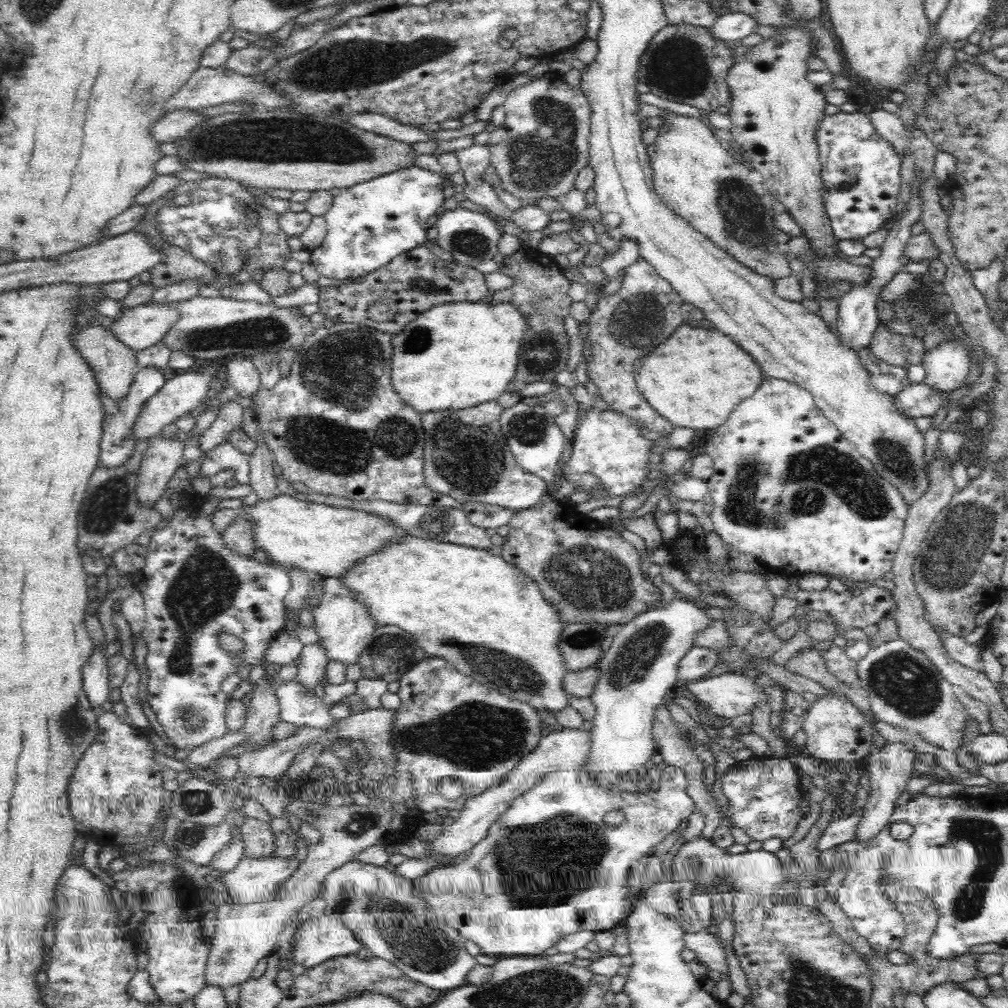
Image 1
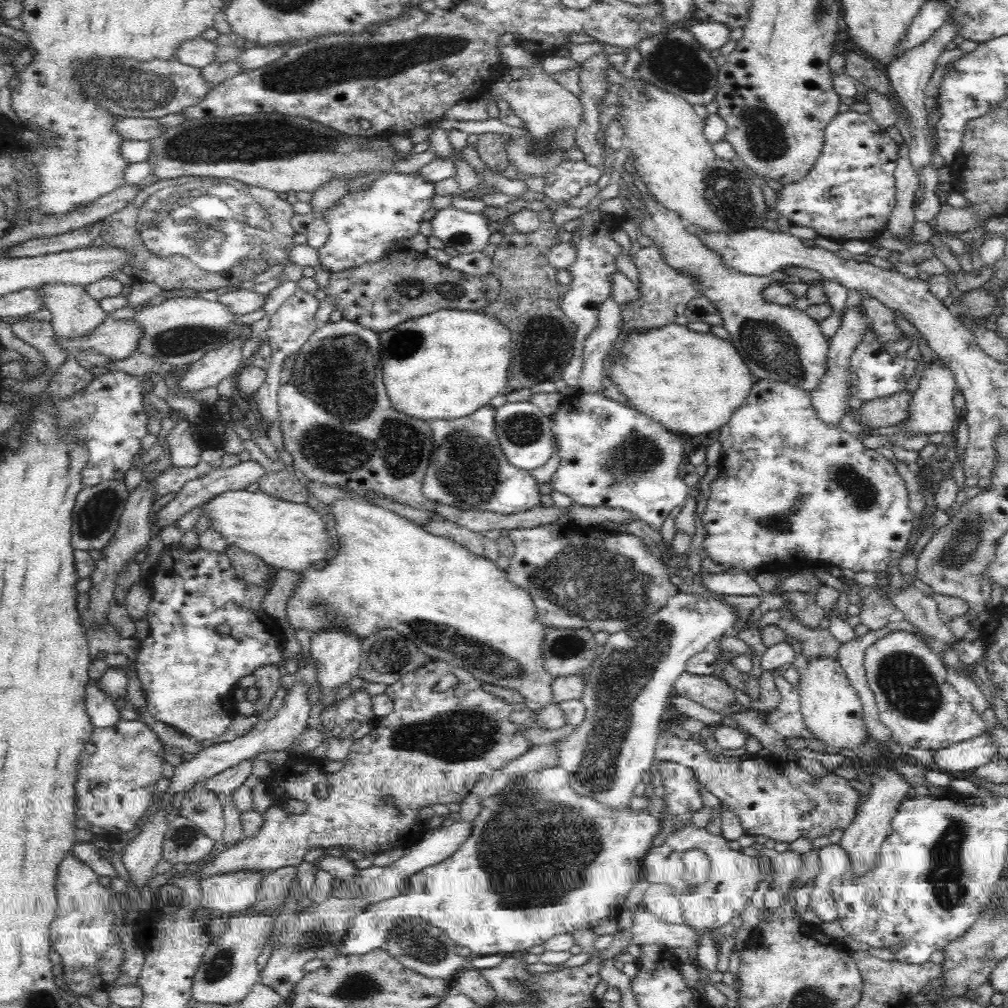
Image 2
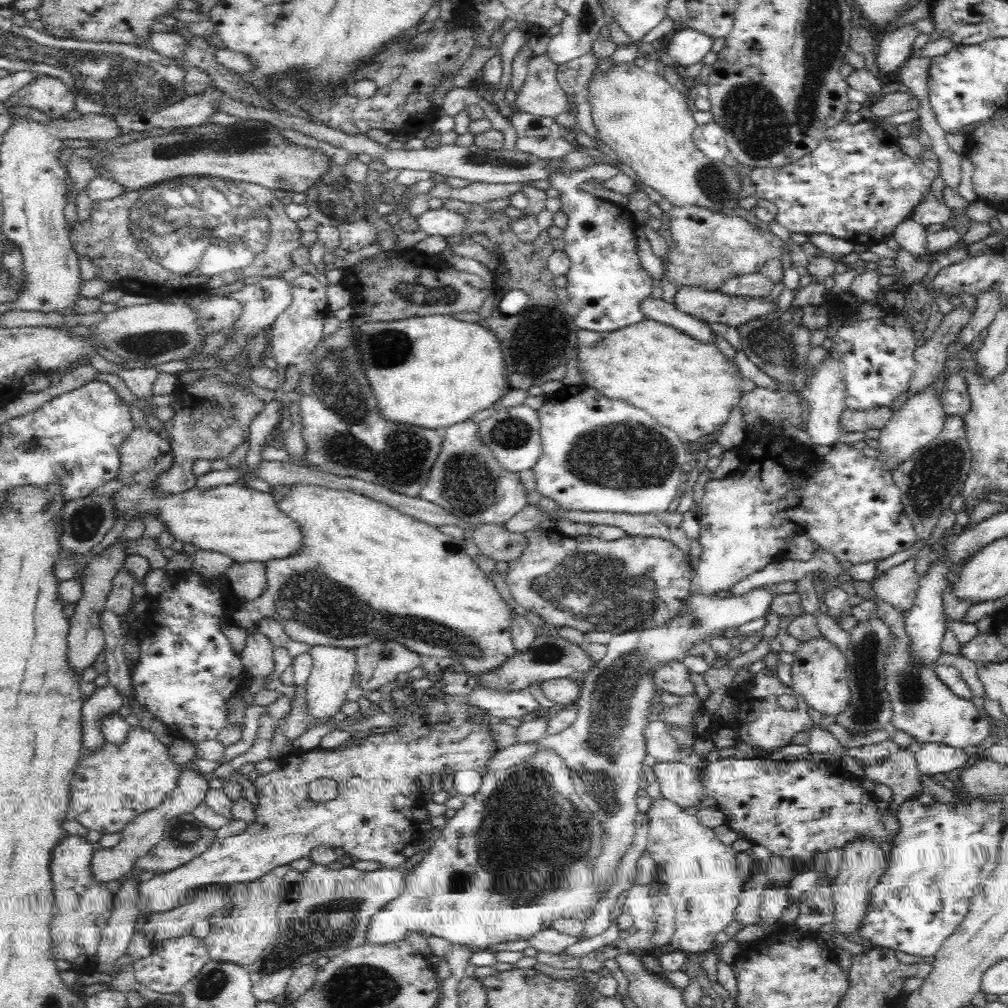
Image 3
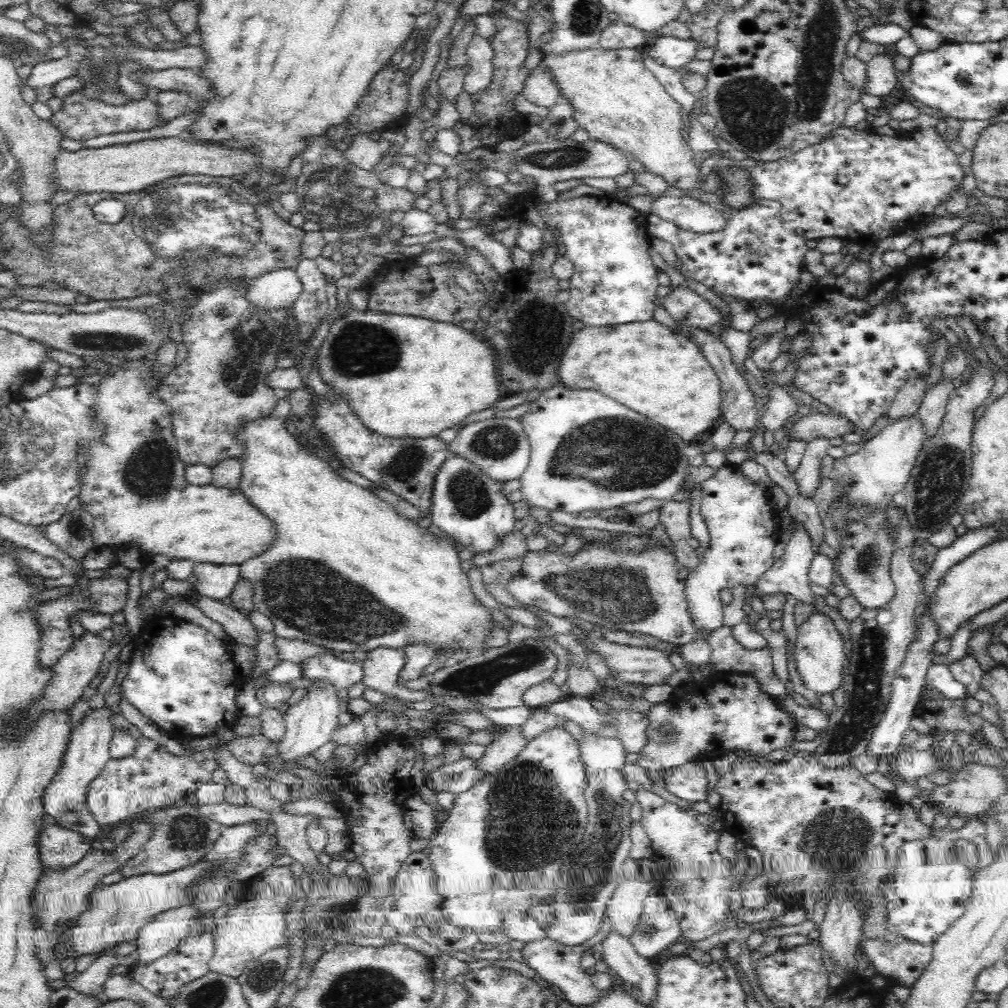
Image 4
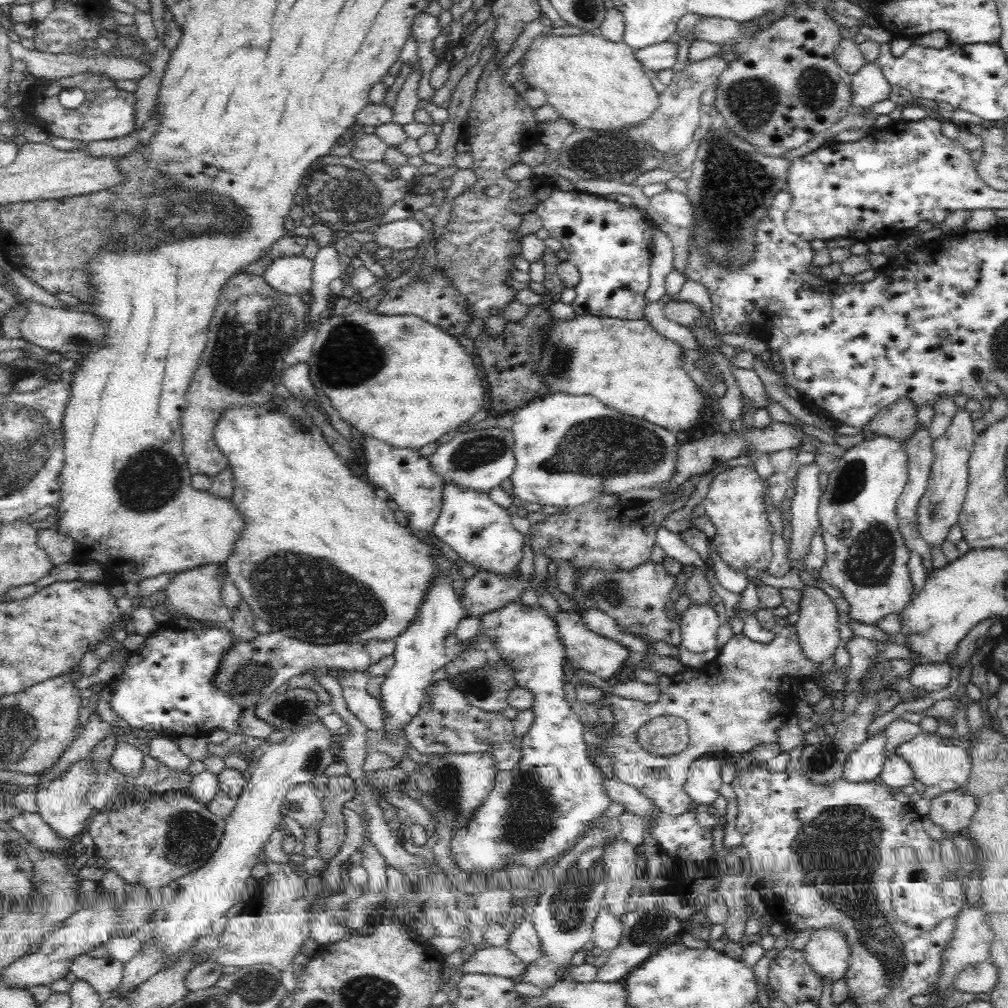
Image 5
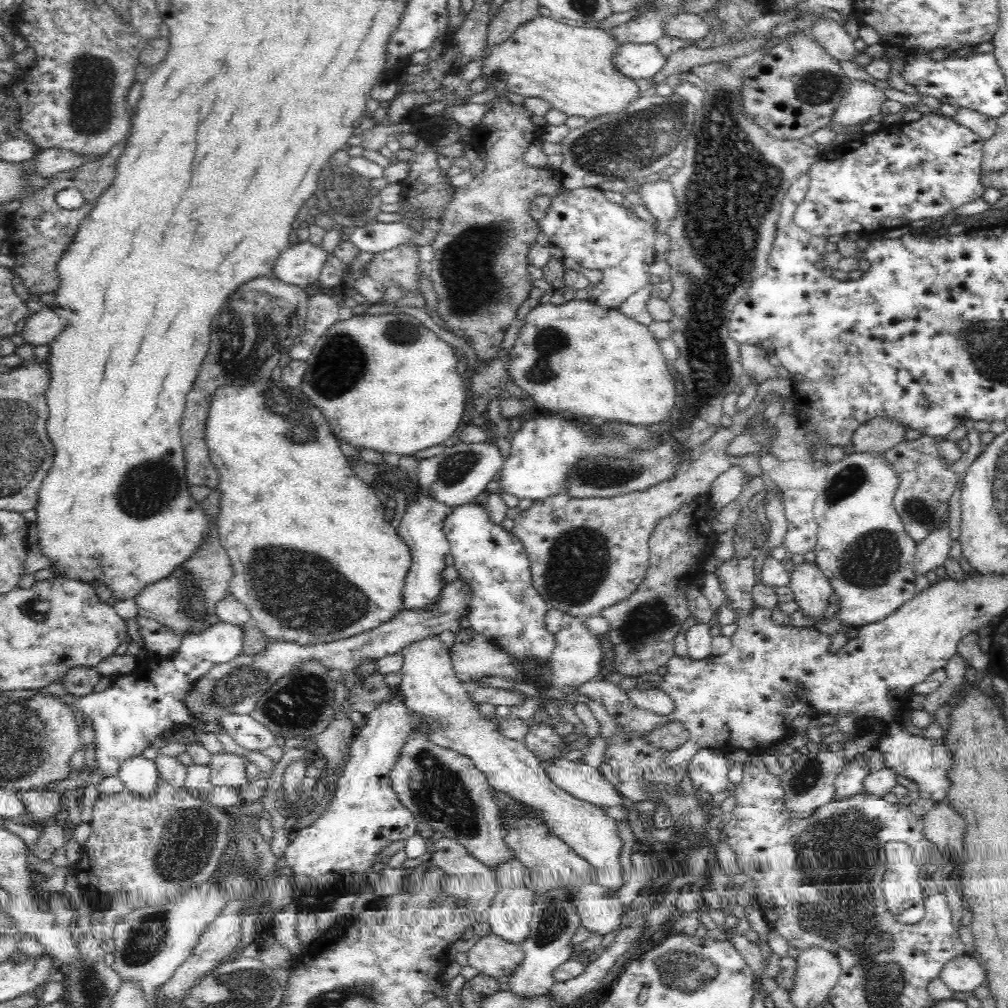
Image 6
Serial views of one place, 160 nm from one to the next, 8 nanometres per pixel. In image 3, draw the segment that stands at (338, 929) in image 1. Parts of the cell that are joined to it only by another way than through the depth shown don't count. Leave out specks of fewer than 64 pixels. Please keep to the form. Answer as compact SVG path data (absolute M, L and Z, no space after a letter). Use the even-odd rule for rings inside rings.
M550 749L546 750L538 750L538 752L531 756L530 759L527 759L526 762L517 764L516 766L507 768L506 770L501 770L497 775L494 775L491 779L485 778L483 784L480 786L479 792L470 795L464 799L463 808L457 810L455 816L452 819L447 820L447 825L441 830L442 834L440 838L436 839L430 846L427 851L427 855L422 859L422 862L415 866L405 878L405 888L403 889L402 894L398 896L398 898L388 902L377 914L374 914L372 918L370 918L370 925L368 928L368 933L365 939L365 944L384 944L384 943L392 943L397 941L405 941L405 939L411 933L420 933L426 936L436 936L438 938L443 938L444 940L448 940L453 945L458 944L459 946L470 947L473 951L487 951L490 952L491 947L493 945L497 945L499 943L507 943L507 942L516 942L520 940L530 940L532 936L536 936L538 932L542 932L542 930L550 930L553 929L552 925L557 919L561 918L570 918L570 919L578 919L584 922L591 914L591 910L596 907L596 902L601 902L604 899L604 894L602 894L602 898L598 898L598 894L594 894L594 886L590 886L590 870L592 868L588 868L586 866L586 862L590 862L590 860L594 860L594 858L586 858L586 853L590 852L592 848L588 848L584 842L588 840L588 826L584 826L586 822L590 822L590 818L592 818L593 812L587 807L587 804L577 795L577 792L574 790L572 786L572 779L570 779L570 769L566 766L566 763L558 756L558 754L554 753ZM657 762L653 766L656 778L664 778L666 800L682 808L699 808L705 794L697 767L681 762Z

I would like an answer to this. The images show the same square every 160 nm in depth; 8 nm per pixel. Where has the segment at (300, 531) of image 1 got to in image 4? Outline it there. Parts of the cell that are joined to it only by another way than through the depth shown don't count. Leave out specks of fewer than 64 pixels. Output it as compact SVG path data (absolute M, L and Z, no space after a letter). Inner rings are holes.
M138 360L134 362L128 362L126 366L122 366L122 370L114 372L114 376L106 378L100 386L98 386L98 393L96 394L95 406L92 408L92 417L96 418L96 425L100 426L100 429L104 430L104 433L100 438L94 440L92 443L84 443L84 450L80 453L84 454L88 458L87 463L82 468L79 468L79 484L80 484L80 508L87 513L91 513L91 517L94 518L94 527L92 528L92 534L94 544L99 547L105 546L118 546L119 550L125 549L126 546L134 544L138 546L142 552L151 552L153 556L156 554L164 554L164 556L170 556L175 560L182 560L187 558L192 562L213 562L214 564L237 564L241 565L246 562L247 559L254 558L257 555L261 555L275 538L275 525L266 517L261 510L255 508L250 501L247 500L245 494L236 488L218 488L212 483L204 486L191 485L185 479L185 464L179 460L177 454L177 442L174 439L172 431L172 422L169 408L162 403L161 396L156 394L156 390L152 390L154 382L152 382L152 376L150 376L150 368L146 366L140 366Z

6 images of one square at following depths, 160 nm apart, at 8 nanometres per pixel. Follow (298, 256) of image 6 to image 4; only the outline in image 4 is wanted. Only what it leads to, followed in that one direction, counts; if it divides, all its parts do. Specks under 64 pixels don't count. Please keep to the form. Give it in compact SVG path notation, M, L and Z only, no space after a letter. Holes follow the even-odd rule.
M288 268L273 270L249 280L248 298L258 310L276 310L291 306L302 290L296 271Z

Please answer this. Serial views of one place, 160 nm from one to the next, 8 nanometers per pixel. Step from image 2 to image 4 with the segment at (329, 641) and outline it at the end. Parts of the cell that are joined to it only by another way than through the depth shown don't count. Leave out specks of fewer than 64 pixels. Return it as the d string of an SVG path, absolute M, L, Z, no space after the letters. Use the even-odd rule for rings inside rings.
M314 680L304 688L305 695L283 713L285 735L278 742L278 755L284 760L282 766L296 766L296 760L310 756L316 748L330 741L331 734L340 726L338 715L341 710L341 698L330 681Z

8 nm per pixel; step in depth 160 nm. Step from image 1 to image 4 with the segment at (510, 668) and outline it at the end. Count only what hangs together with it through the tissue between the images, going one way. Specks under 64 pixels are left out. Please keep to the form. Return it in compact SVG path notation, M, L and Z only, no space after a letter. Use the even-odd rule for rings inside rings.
M270 418L256 419L255 422L248 423L248 426L246 426L242 432L238 432L238 438L240 438L240 442L242 442L244 451L244 468L242 468L241 481L238 487L245 494L247 500L250 501L256 509L261 510L264 514L266 514L266 517L275 525L275 538L272 539L271 545L265 551L263 551L261 555L247 559L246 562L243 562L240 565L241 577L251 582L251 586L254 591L254 608L272 620L277 636L290 640L300 639L304 642L314 643L316 646L322 647L323 649L353 653L357 653L358 651L367 653L370 652L370 650L377 649L378 646L386 646L403 650L405 647L412 646L414 643L428 643L430 646L436 647L440 650L448 650L449 648L452 648L452 650L467 650L470 652L470 654L483 653L484 651L490 649L490 646L487 646L487 640L493 635L491 632L495 629L493 626L496 624L496 622L492 619L492 609L482 604L476 598L476 595L470 588L471 586L468 581L468 574L466 573L464 566L462 566L462 560L458 555L460 552L460 547L456 545L448 536L441 535L435 529L422 528L422 526L419 526L418 523L410 521L408 518L398 514L392 505L389 505L385 500L382 500L380 497L378 497L378 495L372 493L372 491L363 487L360 488L360 485L356 485L355 483L350 484L349 481L342 480L340 476L336 476L336 474L332 472L332 468L330 468L332 464L328 464L328 462L322 462L322 460L320 460L316 454L312 454L312 452L306 452L306 450L304 450L304 448L302 448L302 446L300 446L300 444L298 444L298 442L296 442L296 440L294 440L294 438L292 438L288 432L286 432L286 428L284 428L284 424L282 424L282 422L284 422L284 420L270 420Z

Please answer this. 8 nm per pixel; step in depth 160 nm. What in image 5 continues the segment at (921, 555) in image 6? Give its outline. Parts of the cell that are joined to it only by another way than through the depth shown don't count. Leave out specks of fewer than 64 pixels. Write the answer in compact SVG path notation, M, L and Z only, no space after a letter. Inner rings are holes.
M965 408L957 410L946 433L933 440L934 463L928 474L926 490L917 506L917 530L929 546L940 546L946 540L950 527L959 523L960 506L969 483L969 459L978 435L973 427L971 413Z

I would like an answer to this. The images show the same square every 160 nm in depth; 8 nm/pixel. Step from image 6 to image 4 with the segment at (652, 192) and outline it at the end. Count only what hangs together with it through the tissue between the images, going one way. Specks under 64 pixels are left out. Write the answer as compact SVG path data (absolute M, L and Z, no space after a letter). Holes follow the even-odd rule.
M672 193L654 198L651 212L674 223L682 230L696 234L721 231L728 220L725 212L716 210L710 202L706 203L696 197Z

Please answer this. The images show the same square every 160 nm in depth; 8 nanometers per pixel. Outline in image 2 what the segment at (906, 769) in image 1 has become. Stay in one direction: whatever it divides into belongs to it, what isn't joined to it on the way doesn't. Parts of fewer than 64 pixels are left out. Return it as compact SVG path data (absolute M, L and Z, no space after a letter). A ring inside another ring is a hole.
M878 766L870 773L871 786L868 795L863 803L858 806L858 812L843 830L841 841L842 848L847 852L851 861L852 873L856 877L861 877L869 873L877 865L878 854L881 852L881 844L885 841L886 836L890 834L892 819L897 813L900 803L911 796L912 788L916 785L910 783L899 772L890 766Z

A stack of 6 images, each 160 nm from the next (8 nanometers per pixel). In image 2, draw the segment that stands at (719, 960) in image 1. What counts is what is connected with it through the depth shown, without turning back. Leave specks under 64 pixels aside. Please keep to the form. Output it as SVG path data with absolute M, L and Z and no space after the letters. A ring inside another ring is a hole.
M642 879L633 886L628 894L626 907L632 907L634 913L631 944L648 945L664 944L669 948L684 947L690 950L690 955L696 958L697 951L692 949L696 946L698 934L686 924L671 925L658 920L643 906L643 895L648 890L650 884Z

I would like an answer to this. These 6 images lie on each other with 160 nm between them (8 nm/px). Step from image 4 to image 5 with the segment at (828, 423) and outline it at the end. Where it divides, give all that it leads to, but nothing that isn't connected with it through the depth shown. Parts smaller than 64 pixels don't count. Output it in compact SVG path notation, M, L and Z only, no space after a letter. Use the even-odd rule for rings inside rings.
M771 422L764 430L758 430L754 427L754 430L742 431L740 434L730 433L726 434L726 436L718 434L717 436L711 435L710 437L698 439L691 443L684 444L679 448L675 474L672 475L666 483L660 483L656 486L659 487L662 492L671 493L674 492L678 486L685 483L689 476L706 472L725 460L732 460L742 456L744 453L759 454L760 456L784 449L796 450L796 448L800 447L803 442L806 442L806 439L809 437L811 436L805 434L805 432L795 424Z

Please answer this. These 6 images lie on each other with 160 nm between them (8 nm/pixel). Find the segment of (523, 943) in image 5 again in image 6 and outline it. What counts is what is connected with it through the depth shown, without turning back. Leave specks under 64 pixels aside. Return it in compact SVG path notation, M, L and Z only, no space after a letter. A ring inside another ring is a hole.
M518 859L504 862L502 866L496 867L496 881L498 881L498 894L492 900L492 906L486 912L492 933L508 943L517 943L522 946L526 938L530 935L531 919L533 916L534 898L527 893L527 879L529 877L528 868L524 867Z

